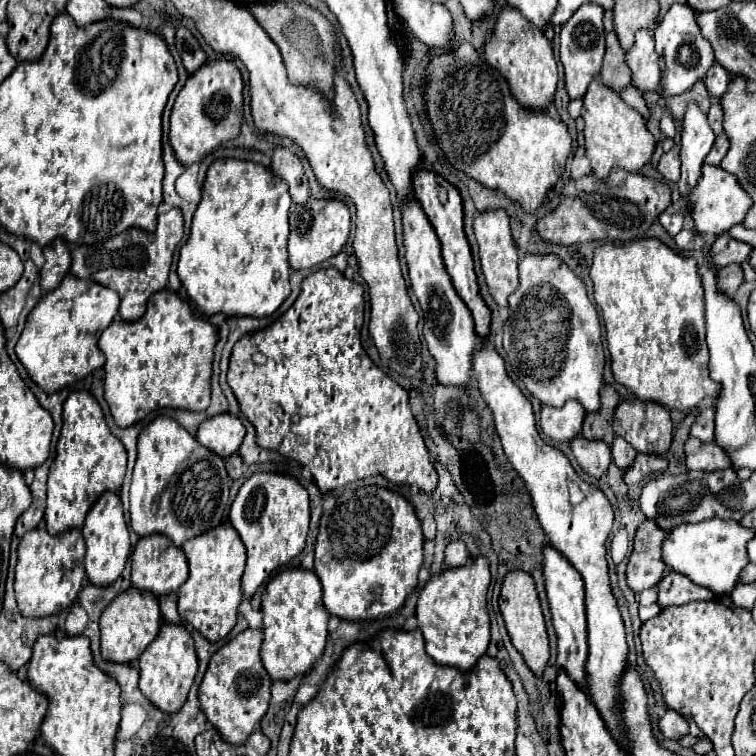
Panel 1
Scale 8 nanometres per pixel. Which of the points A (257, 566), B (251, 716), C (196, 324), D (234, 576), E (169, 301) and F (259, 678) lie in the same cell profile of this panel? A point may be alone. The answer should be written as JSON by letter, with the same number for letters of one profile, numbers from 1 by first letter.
{"A":1,"B":2,"C":3,"D":4,"E":3,"F":2}

